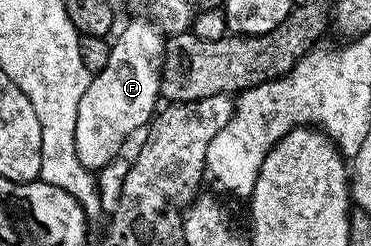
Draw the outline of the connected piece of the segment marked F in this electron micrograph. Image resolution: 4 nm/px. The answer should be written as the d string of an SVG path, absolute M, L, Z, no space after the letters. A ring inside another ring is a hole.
M131 18L128 21L123 29L118 29L119 37L111 44L109 62L105 62L105 70L92 75L85 94L81 94L81 106L77 106L77 158L81 166L92 170L103 168L111 159L120 155L124 151L123 143L138 128L143 130L150 125L156 111L155 103L160 103L161 100L160 65L156 60L163 55L164 33L149 20Z

